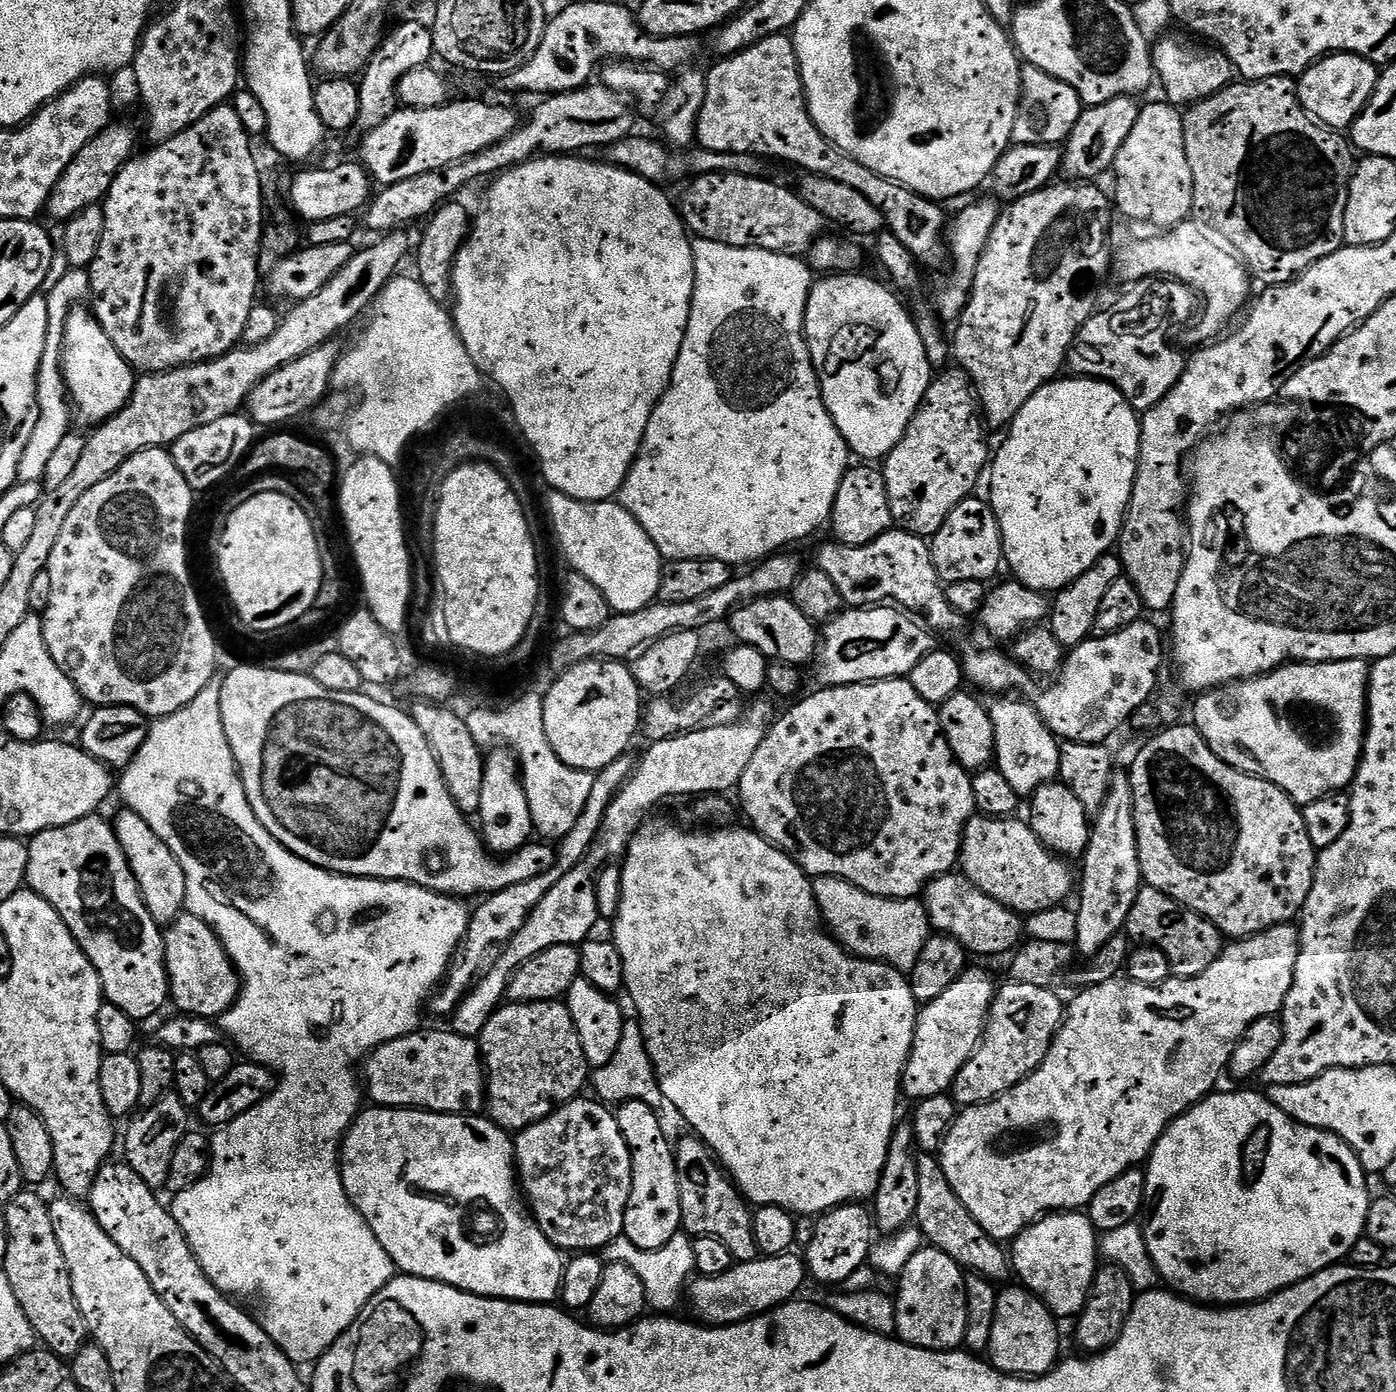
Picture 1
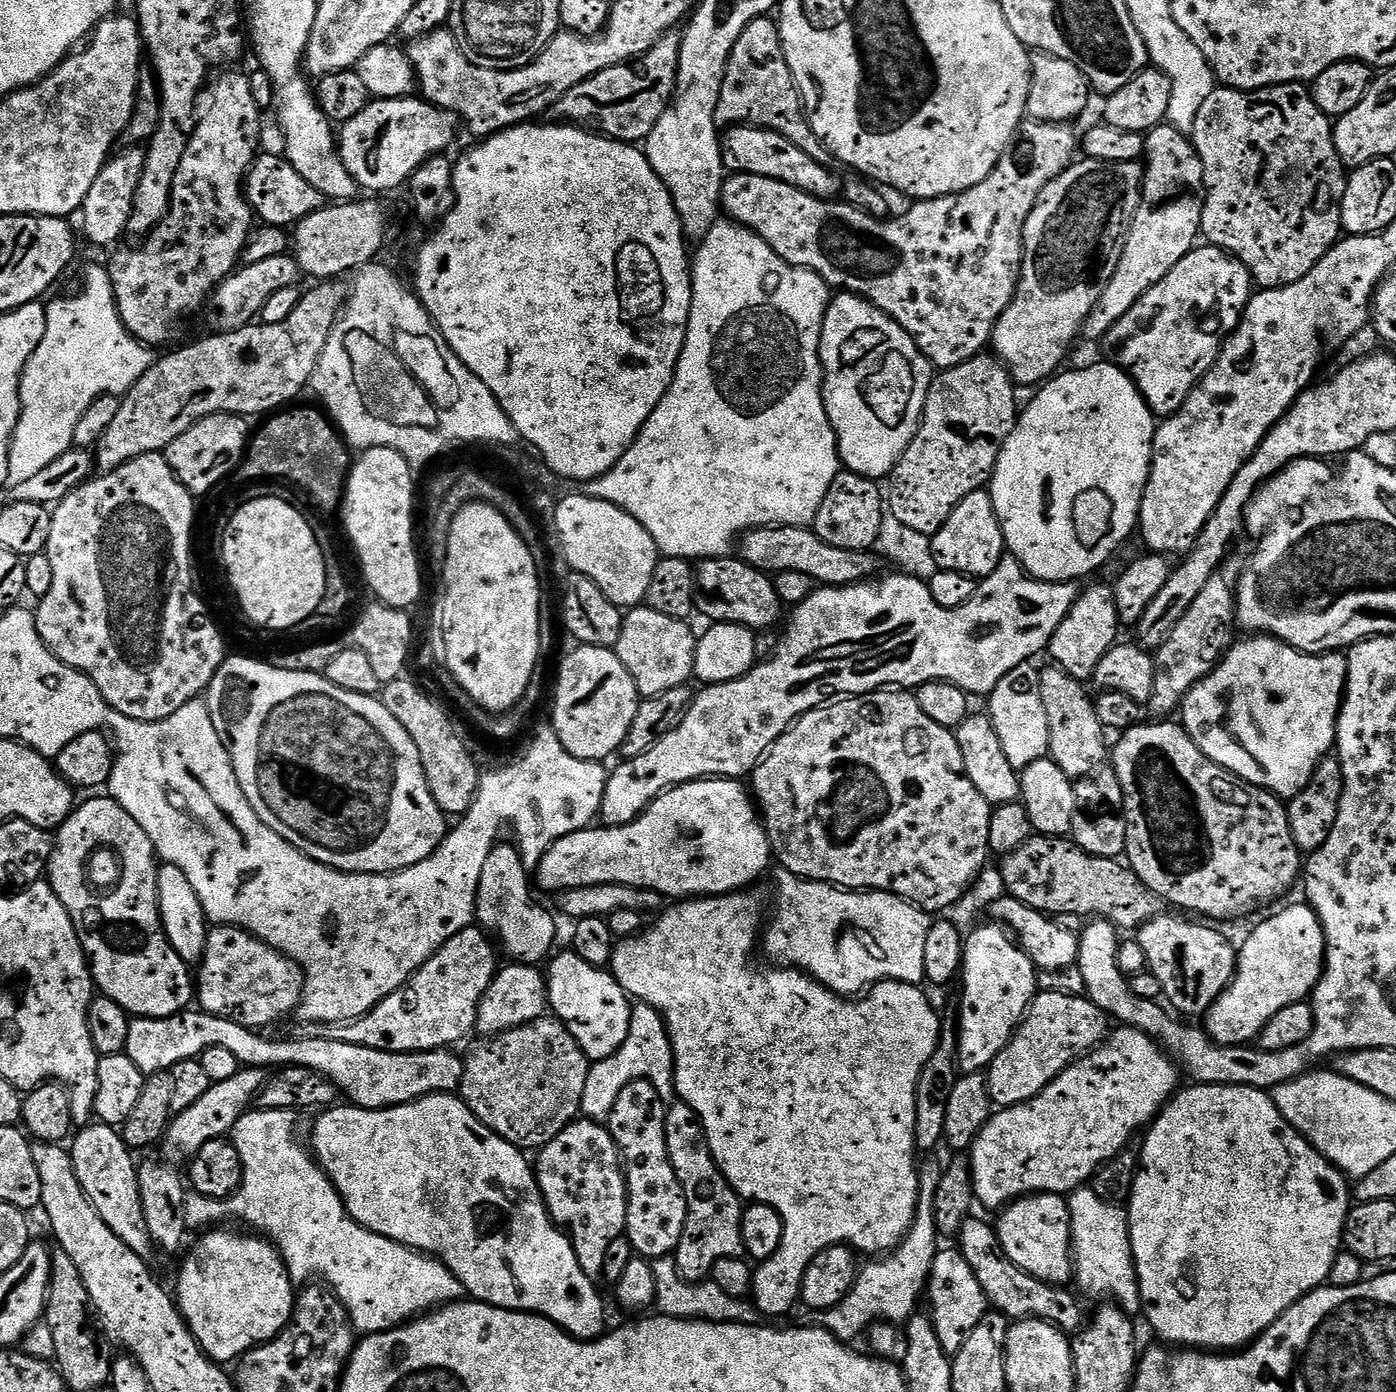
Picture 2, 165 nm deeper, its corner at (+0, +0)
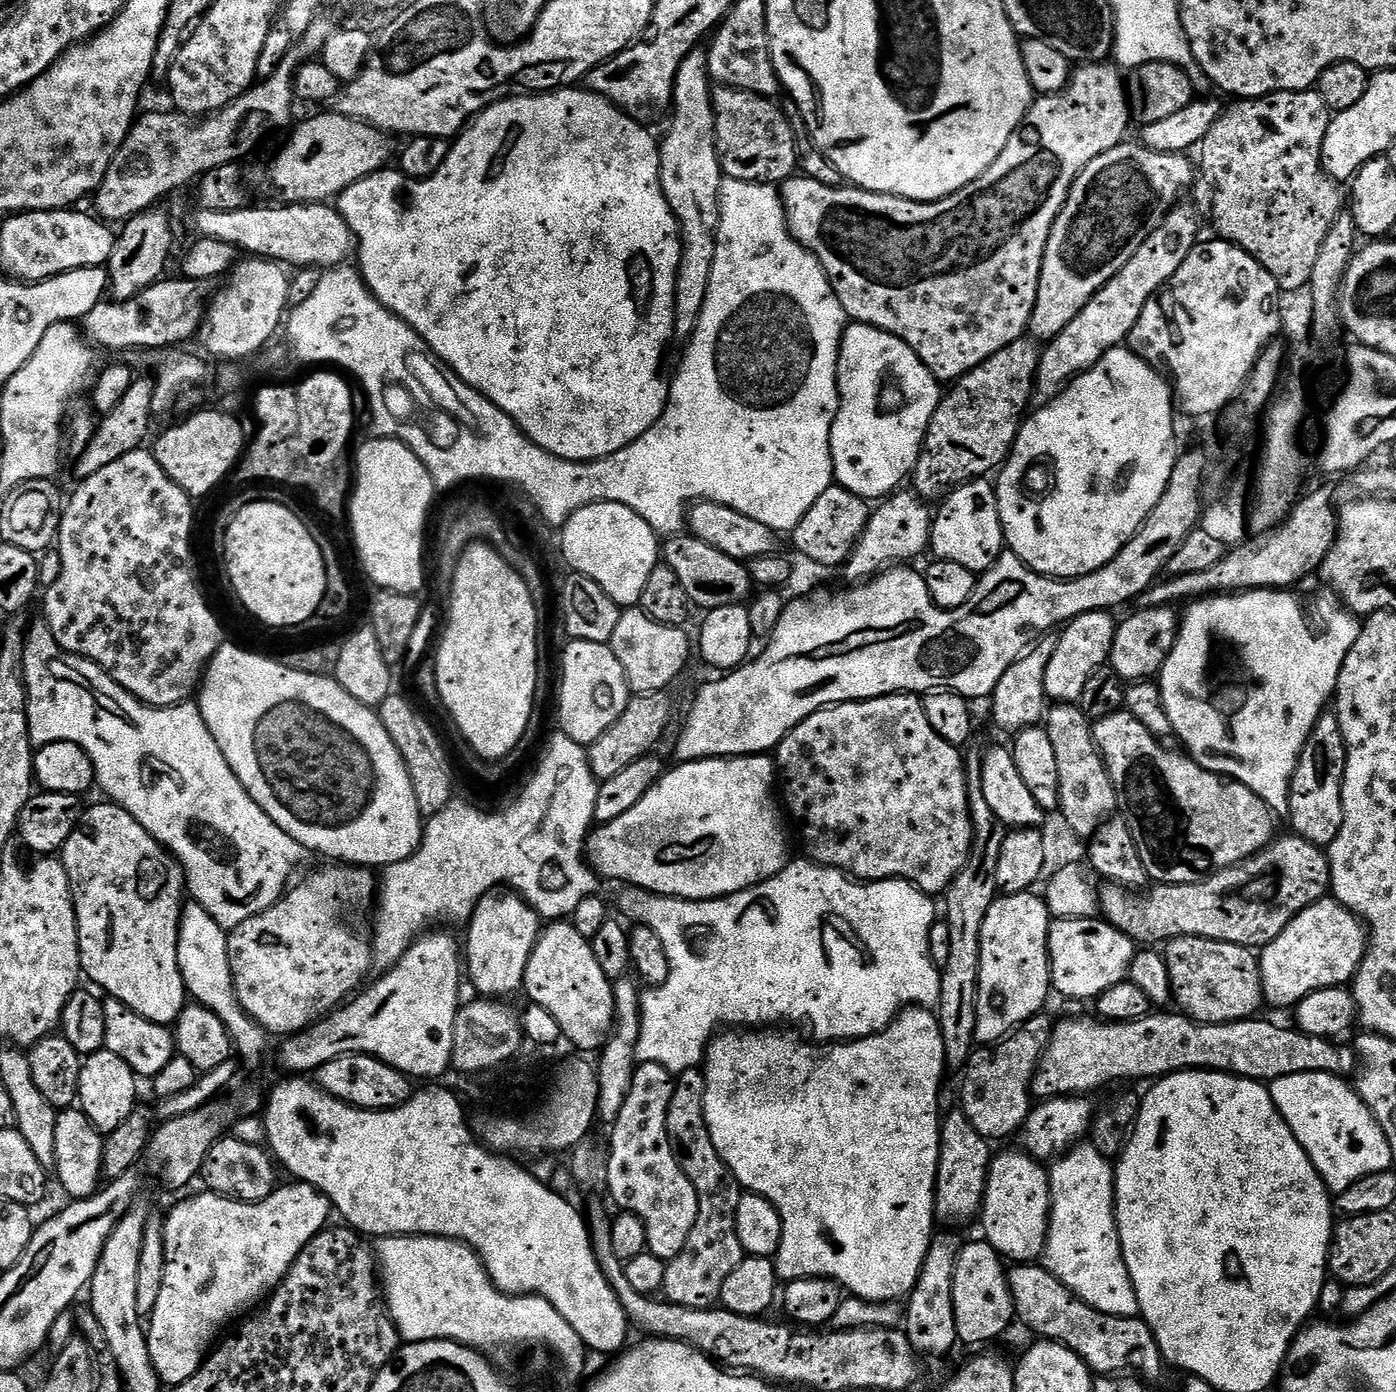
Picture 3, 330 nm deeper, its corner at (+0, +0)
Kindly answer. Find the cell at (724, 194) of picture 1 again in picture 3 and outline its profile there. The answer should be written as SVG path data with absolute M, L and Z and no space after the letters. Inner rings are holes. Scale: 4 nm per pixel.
M1112 62L1077 67L1063 92L1057 92L1055 96L1040 96L1033 99L1024 120L1017 126L1016 132L1010 134L1010 142L1006 142L1002 154L994 158L992 165L978 179L941 200L931 202L907 200L901 196L868 192L865 188L855 186L831 188L816 182L810 176L793 175L792 179L784 181L780 188L780 196L784 199L784 214L788 219L788 233L820 263L822 270L828 275L834 294L842 302L849 321L869 324L902 338L902 342L906 342L906 346L910 346L910 350L914 350L914 354L918 354L922 363L932 371L936 380L941 382L961 380L967 372L986 362L986 358L998 354L998 350L1010 346L1010 342L1021 339L1029 331L1034 302L1038 298L1038 282L1042 274L1042 258L1046 254L1046 242L1078 174L1082 174L1082 170L1086 170L1086 166L1090 166L1090 162L1094 162L1098 154L1106 154L1106 150L1114 150L1119 144L1125 143L1127 136L1124 135L1127 134L1128 124L1130 125L1132 120L1132 105L1130 88L1126 80L1124 84L1123 75L1125 76L1125 73Z

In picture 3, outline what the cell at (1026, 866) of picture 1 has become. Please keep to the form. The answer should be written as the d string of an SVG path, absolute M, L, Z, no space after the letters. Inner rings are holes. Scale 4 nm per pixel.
M1287 834L1273 839L1260 852L1255 852L1248 860L1230 866L1226 870L1207 876L1193 884L1157 884L1153 883L1146 894L1136 890L1121 888L1118 884L1105 883L1100 888L1099 911L1103 919L1107 920L1118 930L1122 930L1140 946L1160 946L1179 936L1197 936L1218 942L1240 944L1243 948L1264 949L1306 906L1325 899L1329 895L1330 866L1325 849L1311 844L1295 834Z

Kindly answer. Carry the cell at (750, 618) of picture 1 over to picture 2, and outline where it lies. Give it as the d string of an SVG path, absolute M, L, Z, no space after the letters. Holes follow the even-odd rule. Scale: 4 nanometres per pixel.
M732 556L699 561L695 569L696 612L699 615L709 616L709 621L718 624L741 624L753 630L772 630L777 627L782 605L769 573L759 572L745 560Z

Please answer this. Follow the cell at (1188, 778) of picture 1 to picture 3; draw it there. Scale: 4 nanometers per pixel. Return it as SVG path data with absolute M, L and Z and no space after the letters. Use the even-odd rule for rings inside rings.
M1126 710L1095 721L1092 737L1108 768L1119 811L1128 823L1138 858L1142 858L1142 866L1146 866L1149 881L1157 884L1193 884L1250 859L1255 852L1272 843L1274 813L1265 806L1262 798L1258 798L1258 794L1254 794L1254 790L1206 770L1183 751L1171 752L1164 745L1167 743L1150 734L1150 730L1146 730L1146 726L1142 726L1142 722Z

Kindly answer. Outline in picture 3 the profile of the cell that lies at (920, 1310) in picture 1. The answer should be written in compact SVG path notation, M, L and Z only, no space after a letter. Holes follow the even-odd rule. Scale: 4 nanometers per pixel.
M983 1238L972 1240L969 1244L967 1241L958 1254L958 1266L954 1266L954 1322L957 1341L961 1345L991 1345L988 1344L991 1340L998 1339L1014 1324L1015 1315L1008 1268L1000 1253Z

